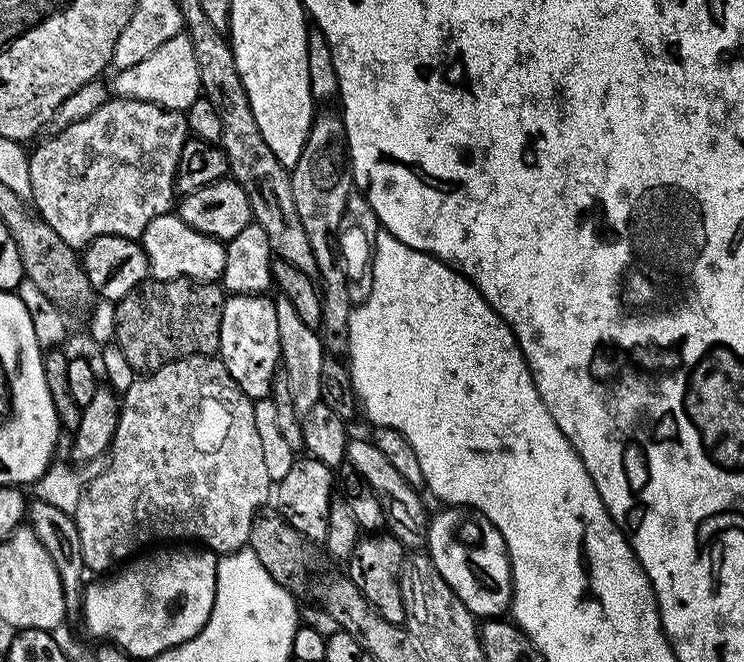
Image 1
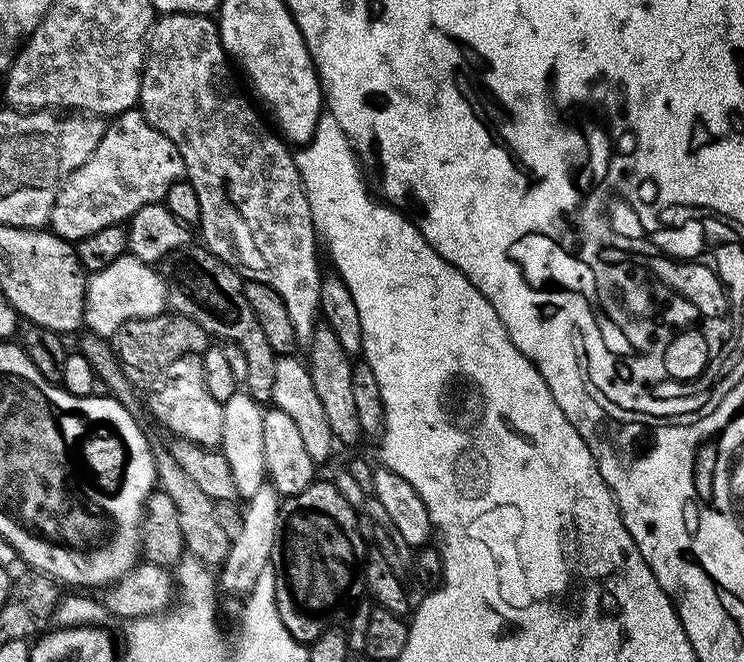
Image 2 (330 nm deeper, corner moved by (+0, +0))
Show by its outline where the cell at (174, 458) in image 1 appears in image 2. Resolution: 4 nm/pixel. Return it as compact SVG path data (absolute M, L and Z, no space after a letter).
M199 355L178 358L165 369L158 383L152 396L152 412L172 431L171 435L203 448L215 449L222 438L224 406L213 398L206 386L203 359Z

